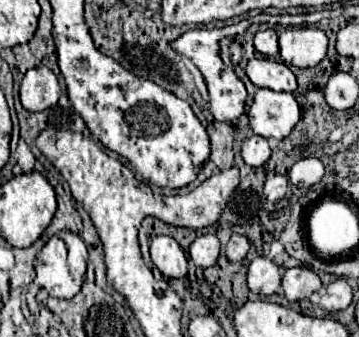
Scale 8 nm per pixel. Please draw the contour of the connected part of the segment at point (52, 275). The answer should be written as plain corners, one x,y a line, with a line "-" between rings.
72,232
54,234
44,248
36,254
36,284
44,288
52,298
74,298
84,282
88,261
88,250
84,240

